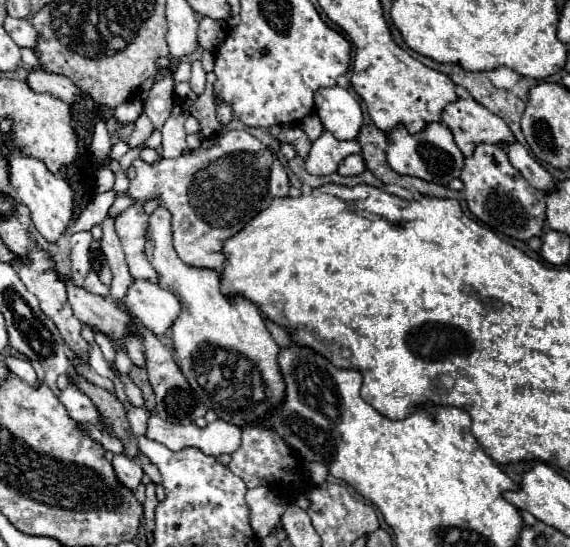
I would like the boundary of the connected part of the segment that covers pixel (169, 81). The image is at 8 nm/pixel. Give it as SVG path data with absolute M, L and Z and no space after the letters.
M163 76L159 82L153 84L149 96L145 98L145 114L155 126L153 134L145 142L145 146L149 148L157 148L161 144L161 128L173 108L173 86L175 86L173 76Z

